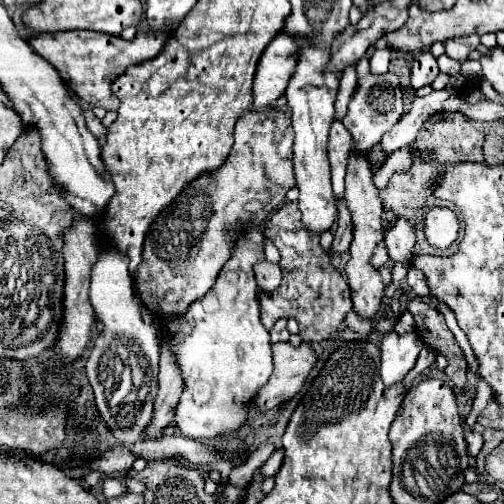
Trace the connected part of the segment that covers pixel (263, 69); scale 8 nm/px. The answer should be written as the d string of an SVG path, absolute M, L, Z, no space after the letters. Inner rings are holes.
M279 32L273 42L265 48L257 64L253 82L253 112L269 108L279 96L285 94L295 62L297 46L293 46L293 42L289 42L289 38Z

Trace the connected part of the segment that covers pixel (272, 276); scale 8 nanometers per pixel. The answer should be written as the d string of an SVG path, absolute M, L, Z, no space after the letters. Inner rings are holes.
M267 260L259 262L255 266L255 278L257 278L257 284L263 292L271 294L275 292L279 286L281 286L281 280L283 280L283 274L281 274L281 268L277 264L271 264Z

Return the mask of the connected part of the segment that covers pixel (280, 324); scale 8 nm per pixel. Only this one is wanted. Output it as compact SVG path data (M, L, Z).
M281 318L275 322L275 326L271 328L271 342L287 342L289 340L289 330L287 330L287 320Z

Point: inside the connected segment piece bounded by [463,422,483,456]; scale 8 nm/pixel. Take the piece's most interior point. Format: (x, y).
(474, 441)

